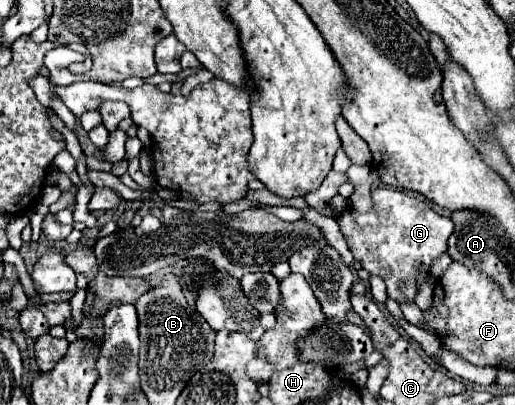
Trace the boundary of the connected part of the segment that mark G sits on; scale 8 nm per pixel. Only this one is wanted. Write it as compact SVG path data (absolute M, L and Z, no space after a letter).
M373 189L373 203L375 207L369 213L357 213L353 209L347 209L339 217L341 231L349 243L349 249L357 261L361 261L363 269L367 269L371 275L379 275L387 283L387 293L395 301L413 301L417 291L417 271L421 267L429 269L433 259L437 259L443 251L447 251L447 239L453 233L453 221L449 217L443 217L435 213L425 201L405 195L397 189Z

